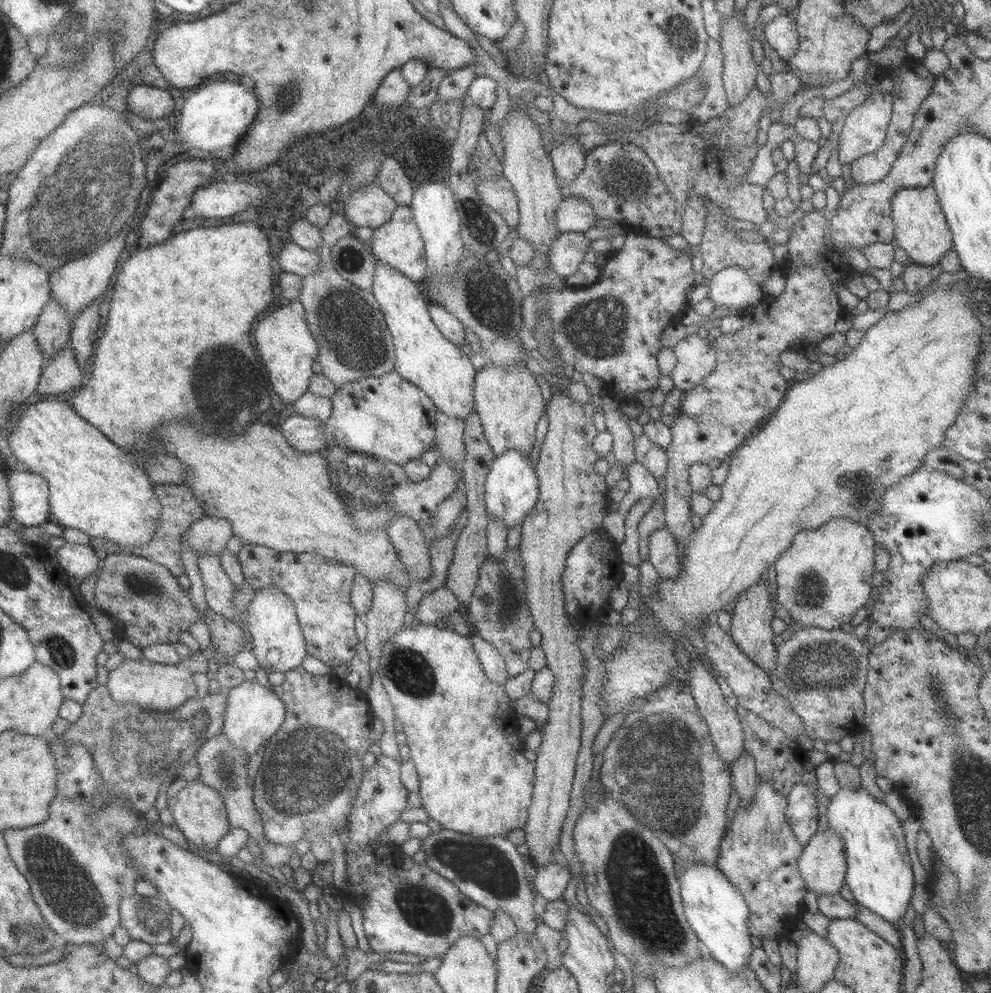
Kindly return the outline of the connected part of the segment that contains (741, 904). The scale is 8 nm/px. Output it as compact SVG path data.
M692 864L677 876L685 915L690 926L705 944L708 954L729 971L738 972L749 964L754 949L748 930L749 906L735 884L715 866Z

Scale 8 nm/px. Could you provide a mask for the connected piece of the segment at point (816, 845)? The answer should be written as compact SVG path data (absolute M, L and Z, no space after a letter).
M830 828L816 832L803 845L798 870L816 896L840 893L848 872L845 840Z

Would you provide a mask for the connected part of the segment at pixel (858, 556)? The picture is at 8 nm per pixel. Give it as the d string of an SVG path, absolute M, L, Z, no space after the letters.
M836 518L814 530L800 532L790 548L775 562L778 585L774 598L776 604L784 606L791 620L795 620L799 627L816 626L834 630L852 622L856 612L871 600L876 544L871 530L865 524L849 518Z

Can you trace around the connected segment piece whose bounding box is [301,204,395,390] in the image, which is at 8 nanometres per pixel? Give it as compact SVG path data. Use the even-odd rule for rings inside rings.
M336 204L333 209L332 222L323 229L325 246L318 252L324 267L320 273L305 278L301 297L312 333L320 343L319 362L337 390L348 382L386 375L395 368L394 338L374 293L370 289L352 287L351 282L333 268L332 248L340 239L353 234L355 229L338 206Z

